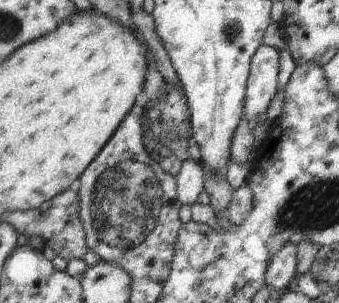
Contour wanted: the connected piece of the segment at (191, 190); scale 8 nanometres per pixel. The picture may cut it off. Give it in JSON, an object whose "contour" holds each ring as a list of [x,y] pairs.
{"contour":[[[186,160],[181,163],[180,173],[175,177],[177,194],[182,205],[192,205],[198,201],[204,189],[204,172],[196,160]]]}

